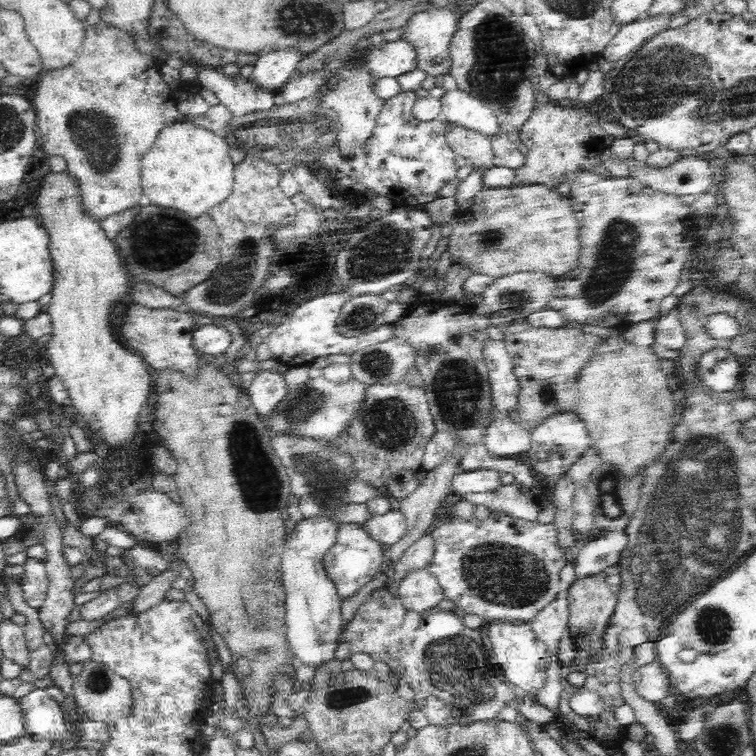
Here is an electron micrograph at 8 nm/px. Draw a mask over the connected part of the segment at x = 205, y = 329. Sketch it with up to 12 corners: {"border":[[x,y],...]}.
{"border":[[221,324],[199,325],[193,346],[210,360],[233,336]]}

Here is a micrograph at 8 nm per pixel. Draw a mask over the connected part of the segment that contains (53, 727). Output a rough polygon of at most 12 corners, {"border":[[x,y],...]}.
{"border":[[44,688],[18,698],[25,734],[66,738],[64,711]]}

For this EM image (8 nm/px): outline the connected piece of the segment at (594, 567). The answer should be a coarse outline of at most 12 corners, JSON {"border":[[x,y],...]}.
{"border":[[598,531],[573,562],[576,581],[618,565],[624,531]]}

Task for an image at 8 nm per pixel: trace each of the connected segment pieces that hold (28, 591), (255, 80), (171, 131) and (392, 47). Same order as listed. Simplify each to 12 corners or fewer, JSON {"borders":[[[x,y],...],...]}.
{"borders":[[[28,558],[17,578],[28,606],[47,597],[44,561]],[[298,51],[258,57],[248,81],[278,92],[302,60]],[[189,122],[141,161],[144,202],[194,220],[232,196],[229,140]],[[404,38],[371,46],[371,75],[398,79],[418,69],[418,47]]]}

